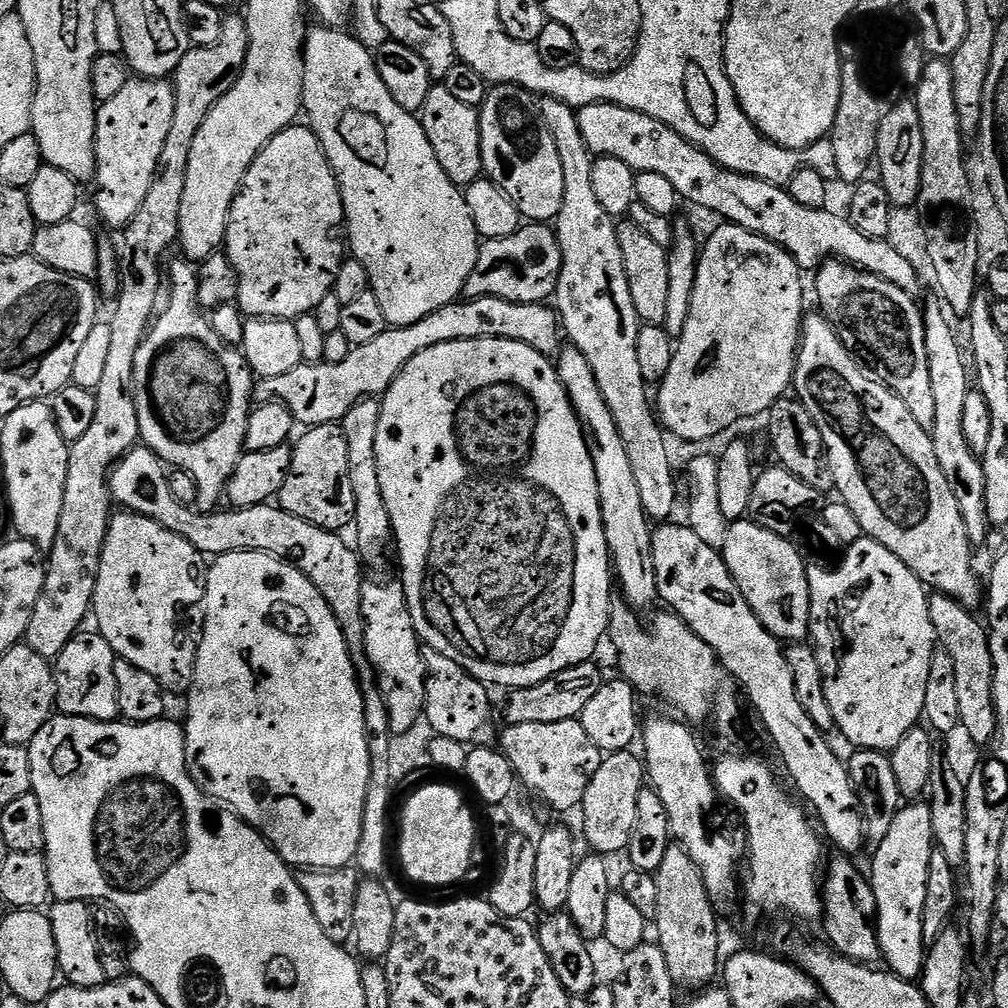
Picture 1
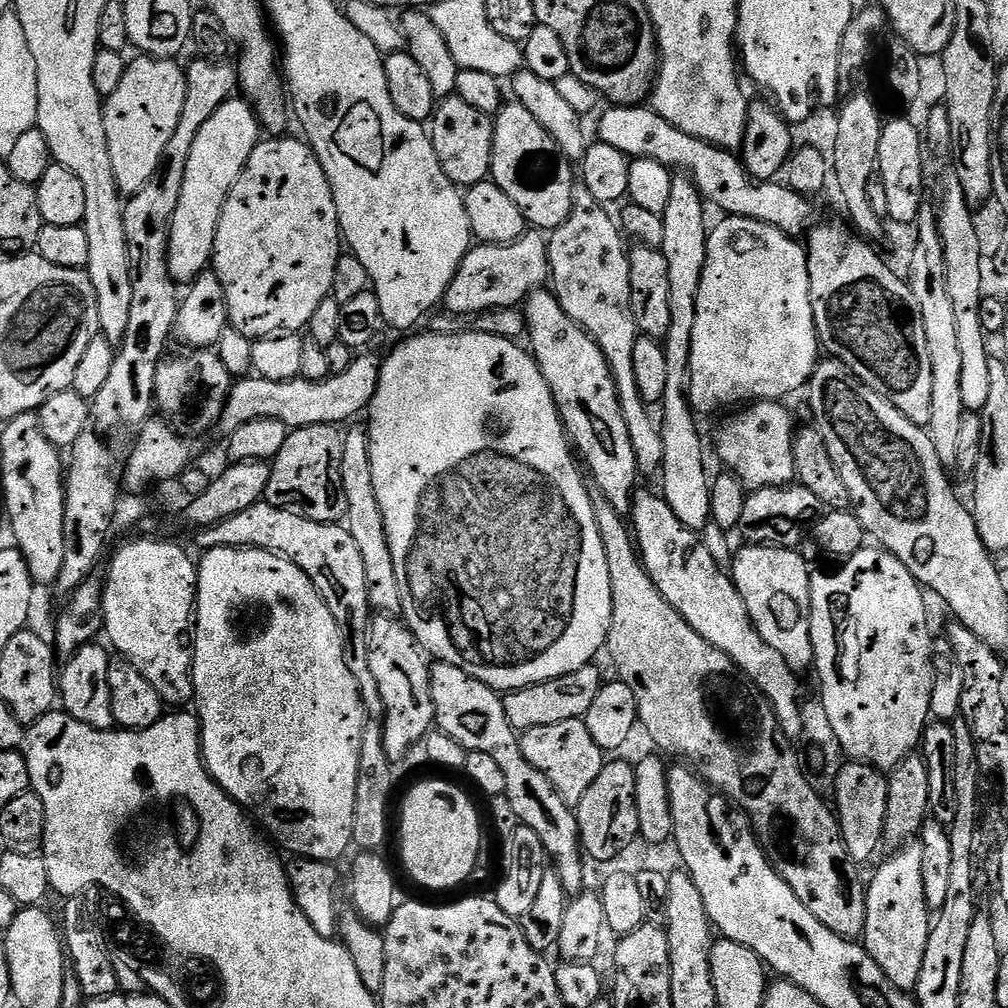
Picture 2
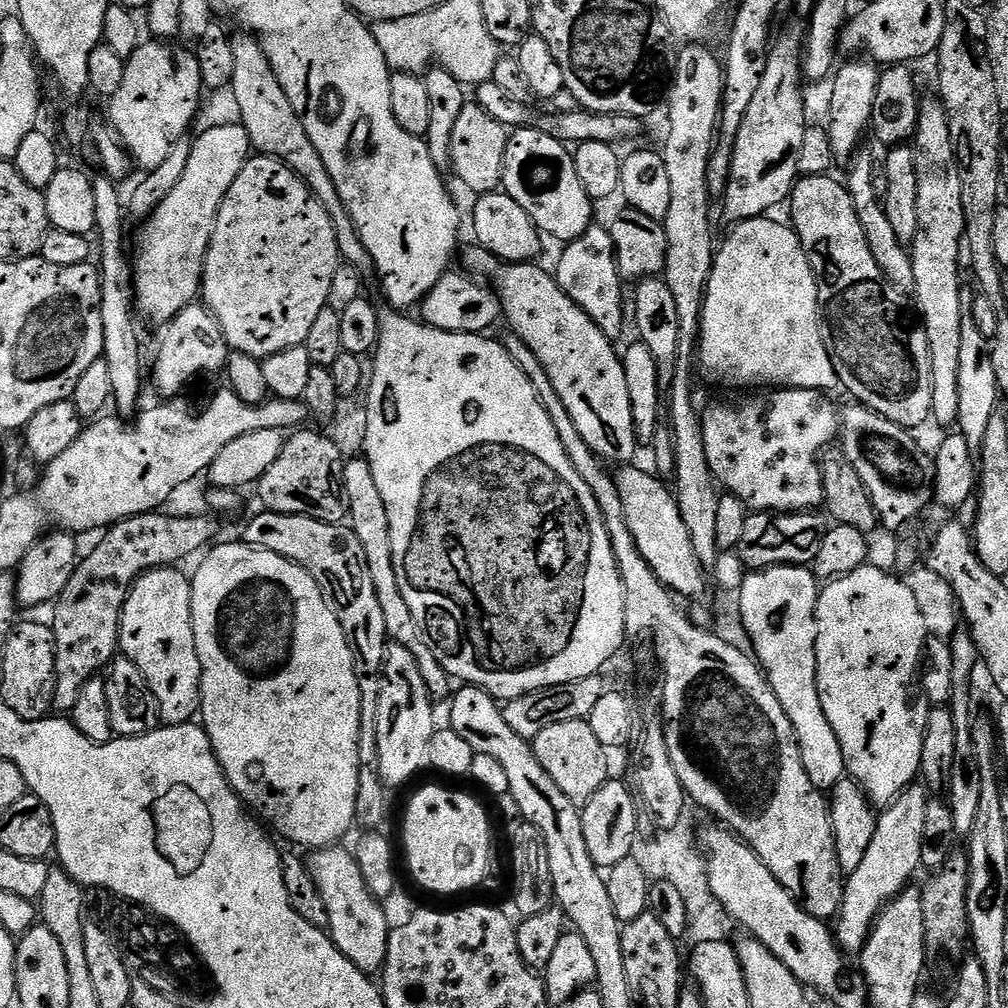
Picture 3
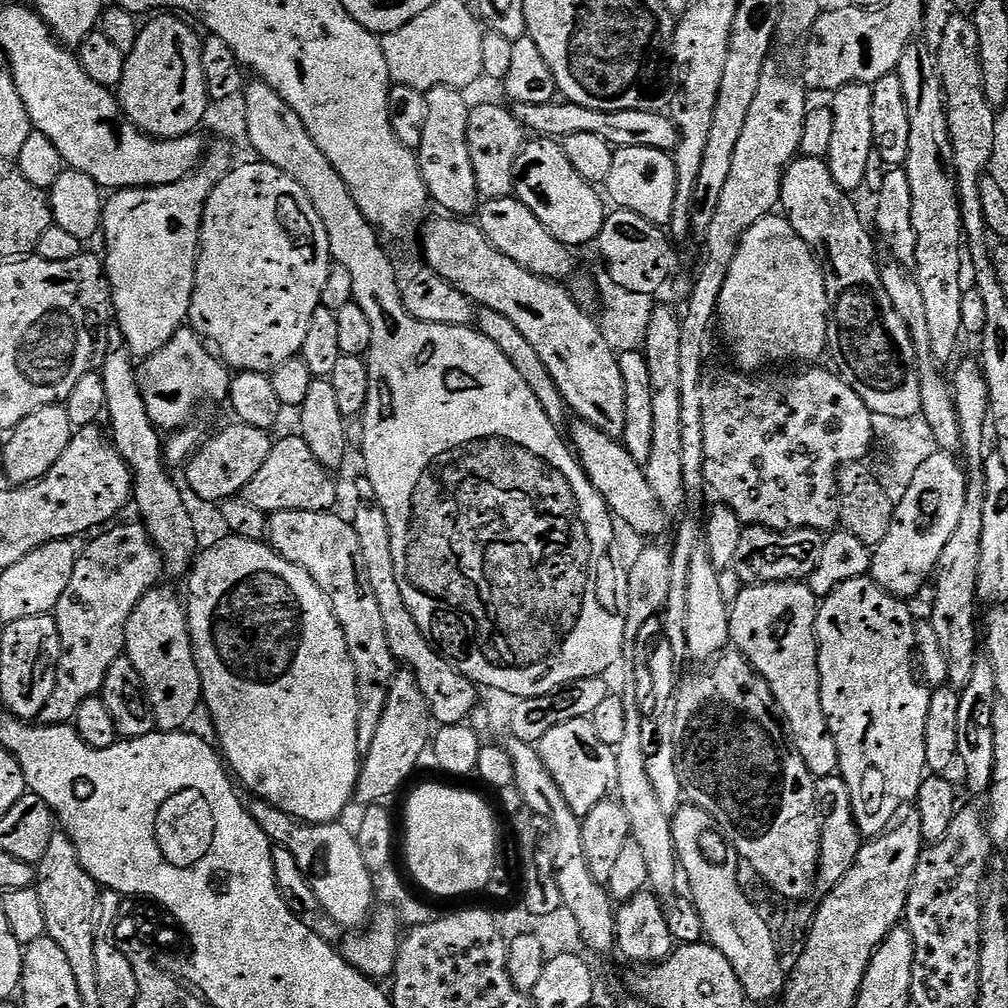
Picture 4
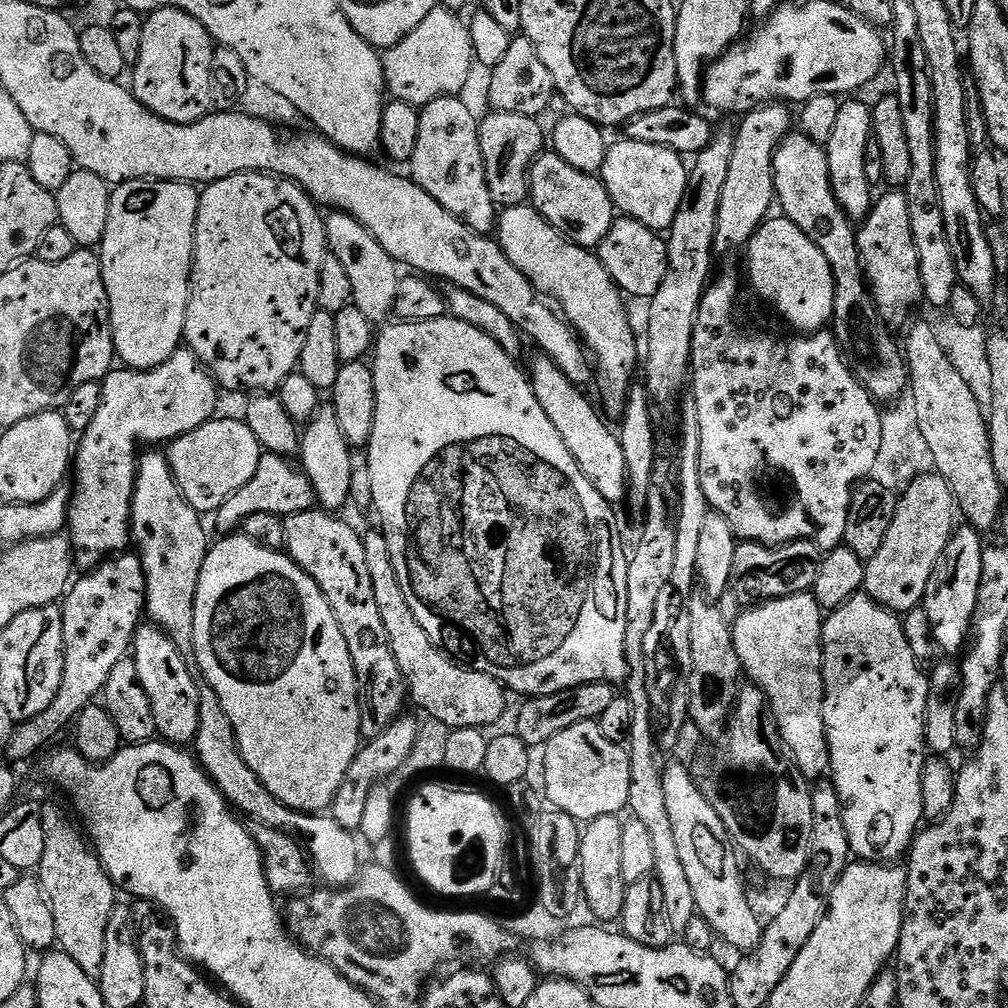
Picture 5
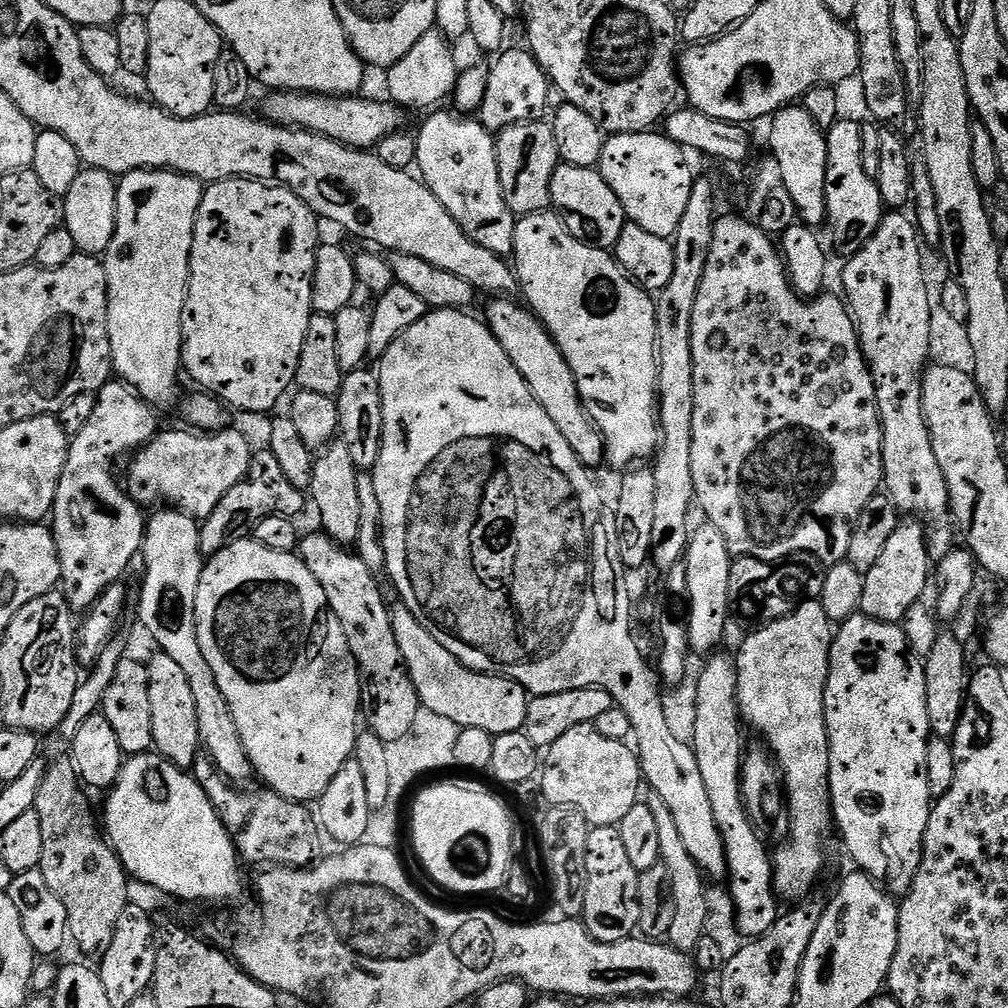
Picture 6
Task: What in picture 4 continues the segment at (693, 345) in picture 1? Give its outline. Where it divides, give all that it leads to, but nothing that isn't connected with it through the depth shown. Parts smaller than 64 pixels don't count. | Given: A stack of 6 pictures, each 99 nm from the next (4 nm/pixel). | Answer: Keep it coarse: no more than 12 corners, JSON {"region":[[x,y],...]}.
{"region":[[783,215],[741,238],[717,304],[735,367],[828,347],[824,269]]}

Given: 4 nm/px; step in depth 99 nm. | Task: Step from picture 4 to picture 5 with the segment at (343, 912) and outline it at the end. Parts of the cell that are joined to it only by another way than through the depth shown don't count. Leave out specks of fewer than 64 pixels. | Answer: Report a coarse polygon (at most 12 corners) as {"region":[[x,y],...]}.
{"region":[[200,689],[194,755],[245,821],[295,836],[325,885],[362,867],[331,814],[295,812],[242,758],[218,694]]}

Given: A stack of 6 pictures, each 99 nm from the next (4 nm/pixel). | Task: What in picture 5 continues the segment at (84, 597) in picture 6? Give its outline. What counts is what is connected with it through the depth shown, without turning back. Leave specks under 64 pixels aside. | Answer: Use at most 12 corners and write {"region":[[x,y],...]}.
{"region":[[181,346],[117,367],[74,448],[66,525],[91,570],[132,540],[136,461],[217,415]]}

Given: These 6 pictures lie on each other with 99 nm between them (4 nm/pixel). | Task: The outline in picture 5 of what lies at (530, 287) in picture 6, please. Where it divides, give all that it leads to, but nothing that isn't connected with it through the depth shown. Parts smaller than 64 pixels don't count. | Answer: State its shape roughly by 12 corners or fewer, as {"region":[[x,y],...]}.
{"region":[[528,202],[498,243],[594,357],[603,411],[638,368],[626,297],[599,255]]}

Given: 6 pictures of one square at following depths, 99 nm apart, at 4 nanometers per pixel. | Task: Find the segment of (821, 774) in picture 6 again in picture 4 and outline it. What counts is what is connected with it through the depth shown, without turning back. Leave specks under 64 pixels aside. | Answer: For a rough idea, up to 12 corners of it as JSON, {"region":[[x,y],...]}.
{"region":[[754,584],[730,640],[813,774],[840,767],[822,710],[818,598]]}

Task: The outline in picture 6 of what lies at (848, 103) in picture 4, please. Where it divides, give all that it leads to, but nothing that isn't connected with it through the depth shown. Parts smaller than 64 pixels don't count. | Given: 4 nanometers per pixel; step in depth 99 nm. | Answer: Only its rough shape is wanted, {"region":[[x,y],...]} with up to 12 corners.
{"region":[[860,124],[827,129],[826,229],[844,258],[878,230]]}

